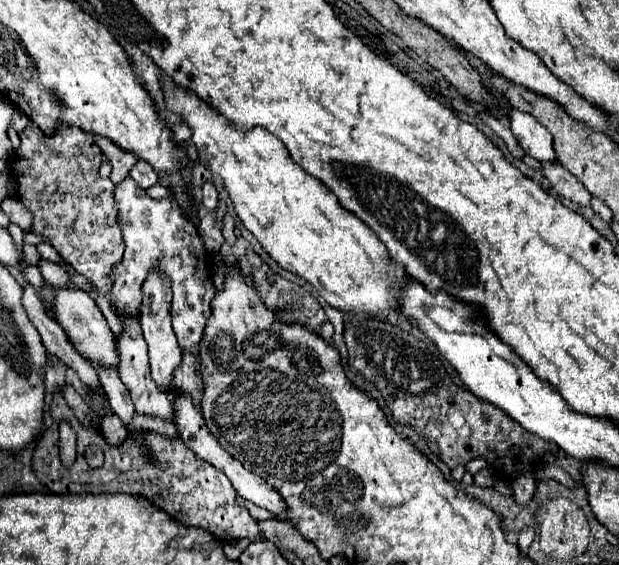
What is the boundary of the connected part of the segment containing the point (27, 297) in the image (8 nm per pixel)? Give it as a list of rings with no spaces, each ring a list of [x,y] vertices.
[[[28,284],[24,288],[24,296],[22,296],[22,302],[24,302],[24,308],[28,312],[28,318],[32,320],[32,324],[36,326],[40,338],[42,338],[42,344],[46,346],[46,350],[54,356],[58,356],[60,360],[64,360],[82,380],[84,386],[100,386],[98,378],[96,378],[96,372],[92,370],[92,366],[88,366],[88,362],[74,350],[74,346],[68,342],[68,336],[64,330],[60,330],[60,324],[56,320],[52,320],[40,298],[36,296],[34,288]]]

